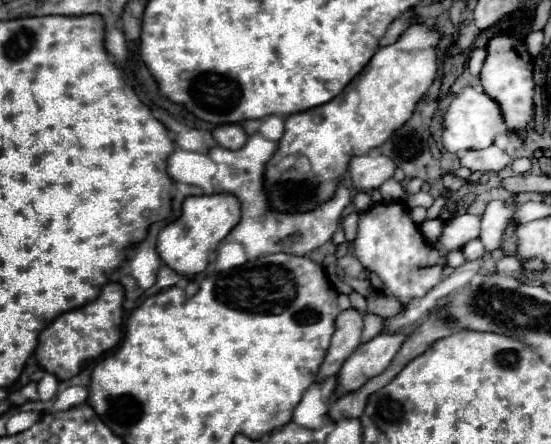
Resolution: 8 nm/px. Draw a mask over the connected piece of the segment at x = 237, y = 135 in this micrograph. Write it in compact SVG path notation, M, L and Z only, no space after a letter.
M225 124L225 126L217 126L213 132L213 138L219 146L229 148L229 150L237 150L241 148L241 144L245 144L247 136L243 132L243 128L239 124Z

